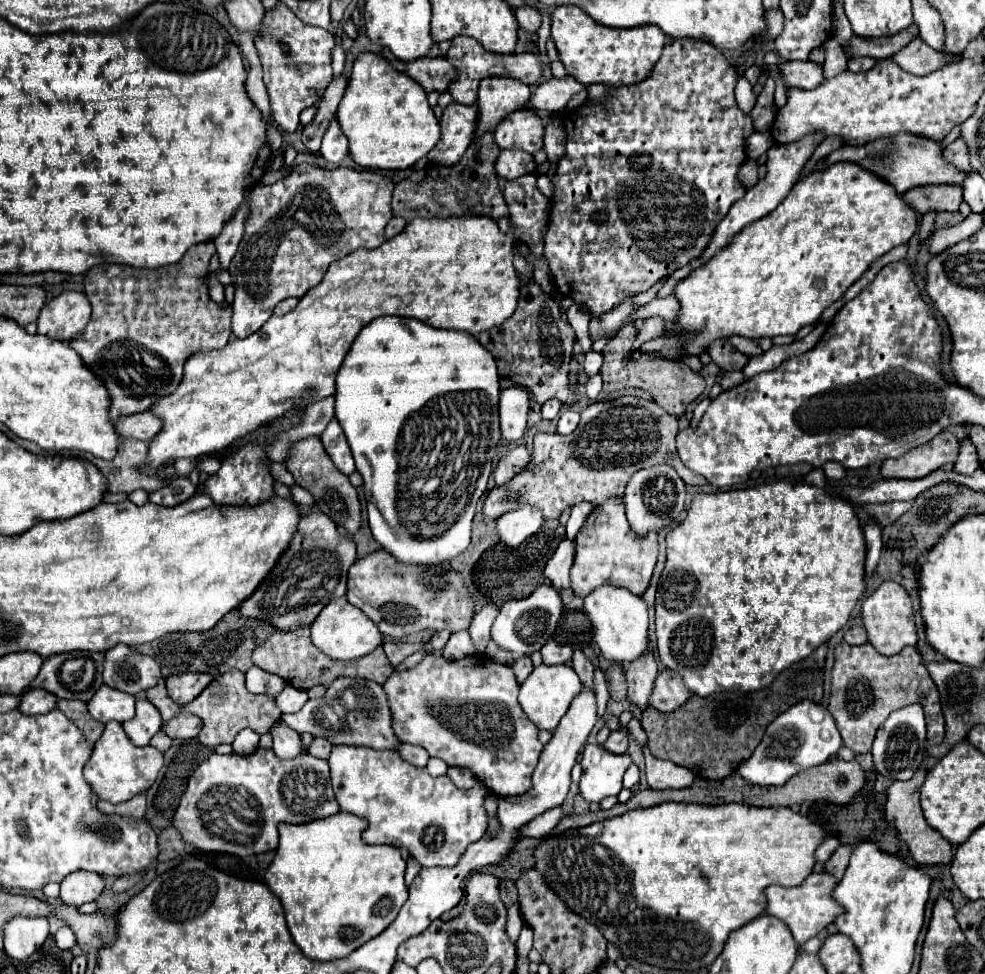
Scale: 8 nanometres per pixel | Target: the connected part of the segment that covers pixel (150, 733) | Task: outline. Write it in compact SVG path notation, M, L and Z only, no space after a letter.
M146 699L136 701L136 715L134 715L134 719L124 723L124 731L130 737L130 741L134 745L140 745L140 747L148 745L150 739L160 731L160 727L162 727L160 713Z

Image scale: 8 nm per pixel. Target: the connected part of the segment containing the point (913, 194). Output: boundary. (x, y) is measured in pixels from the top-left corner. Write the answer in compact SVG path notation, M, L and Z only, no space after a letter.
M924 185L916 189L908 189L908 193L904 193L904 199L920 215L924 215L926 211L956 211L962 203L962 187L960 185Z

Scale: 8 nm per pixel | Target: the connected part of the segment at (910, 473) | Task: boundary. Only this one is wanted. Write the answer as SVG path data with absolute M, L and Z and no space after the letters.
M944 431L928 441L928 445L910 449L904 457L884 461L880 473L884 479L920 479L944 465L952 465L956 457L958 439L952 433Z

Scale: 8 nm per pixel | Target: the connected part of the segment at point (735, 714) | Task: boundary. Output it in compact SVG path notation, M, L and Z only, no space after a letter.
M826 645L812 655L784 669L768 689L756 693L714 693L708 697L692 695L686 705L672 713L644 709L640 723L648 735L648 749L656 759L672 761L706 779L724 779L736 771L738 763L748 759L760 743L768 723L790 709L800 699L820 703L824 695L824 659Z

